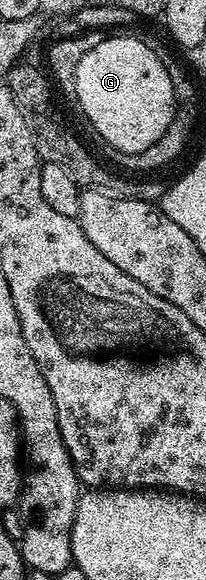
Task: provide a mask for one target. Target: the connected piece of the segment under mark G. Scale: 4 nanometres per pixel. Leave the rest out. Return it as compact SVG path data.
M105 36L102 44L90 48L82 60L78 60L76 73L77 98L79 113L94 124L99 135L119 152L142 153L151 145L161 140L178 109L178 93L173 86L173 75L168 74L166 67L154 52L144 43L143 37L124 38L128 36Z

